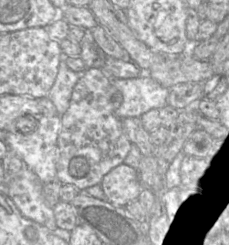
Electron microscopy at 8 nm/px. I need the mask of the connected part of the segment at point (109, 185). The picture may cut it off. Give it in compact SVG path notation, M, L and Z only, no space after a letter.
M124 163L108 172L100 185L106 201L118 207L125 207L130 202L138 200L143 189L137 170Z

